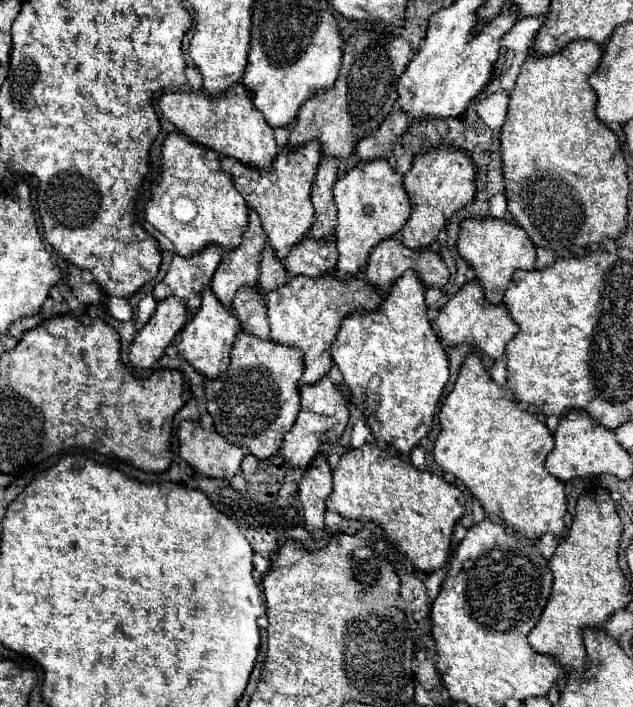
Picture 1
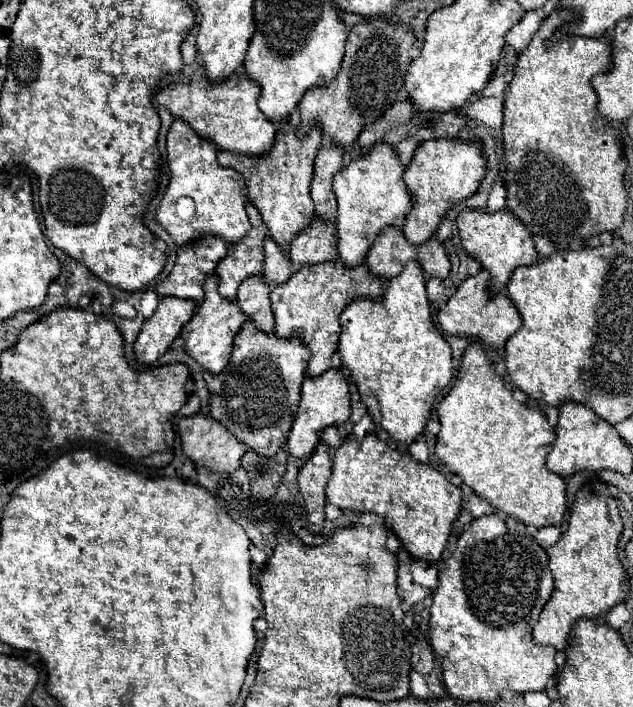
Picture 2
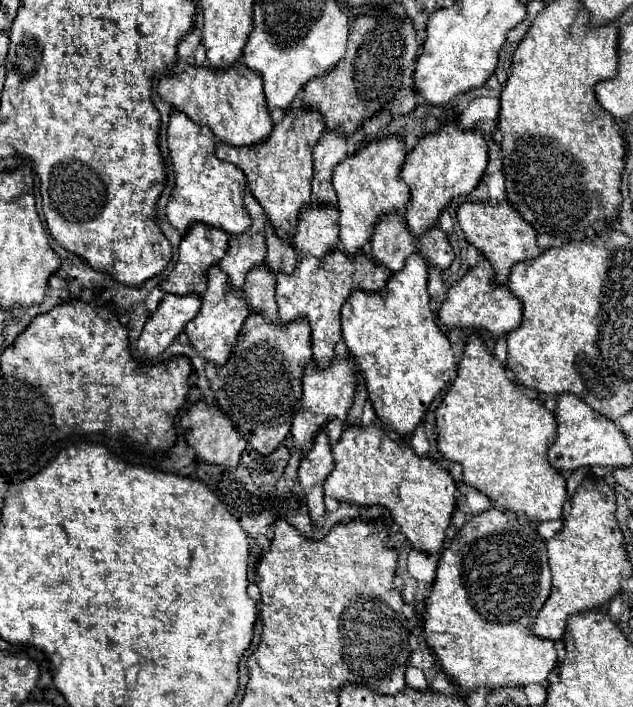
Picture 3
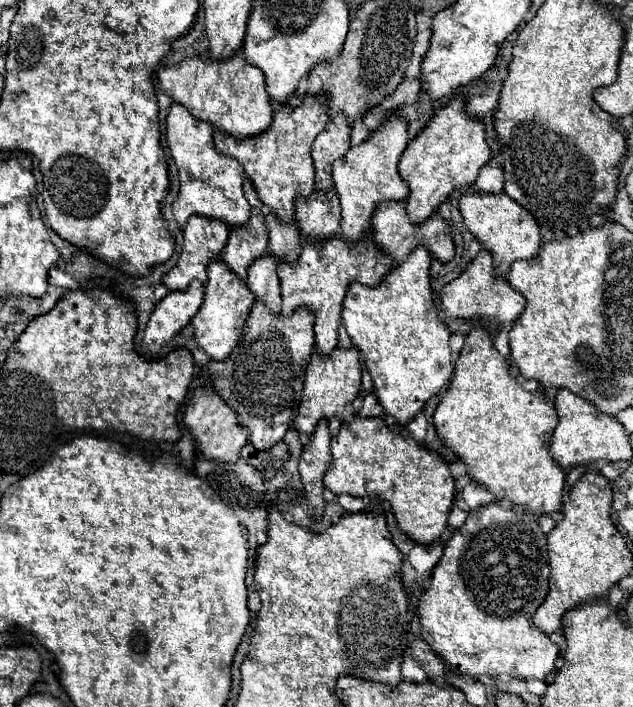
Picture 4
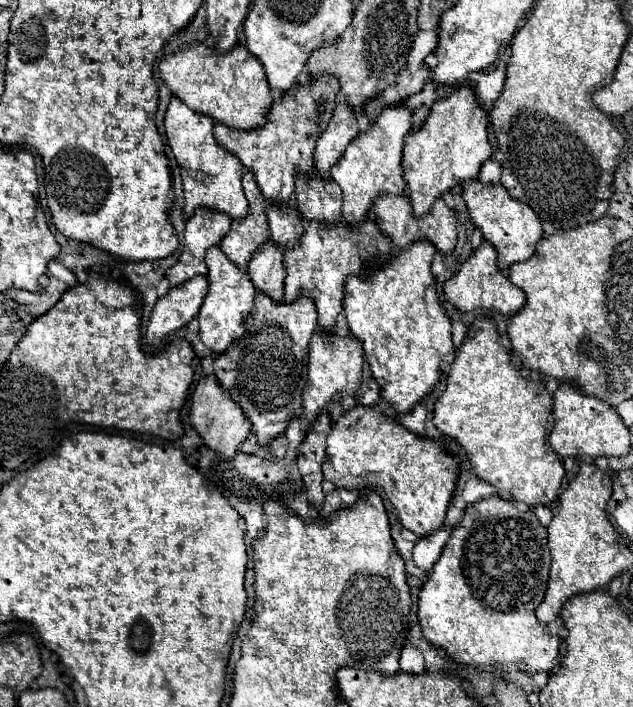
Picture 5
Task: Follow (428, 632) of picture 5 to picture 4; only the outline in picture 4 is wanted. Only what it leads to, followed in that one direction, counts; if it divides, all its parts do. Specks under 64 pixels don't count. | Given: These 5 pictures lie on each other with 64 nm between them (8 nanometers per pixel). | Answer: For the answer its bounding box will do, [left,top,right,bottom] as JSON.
[418,502,558,680]

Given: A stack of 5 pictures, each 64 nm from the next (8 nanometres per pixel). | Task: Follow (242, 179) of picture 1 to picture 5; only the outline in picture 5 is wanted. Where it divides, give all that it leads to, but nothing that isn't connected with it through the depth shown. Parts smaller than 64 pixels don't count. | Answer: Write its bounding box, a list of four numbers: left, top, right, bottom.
[214,76,340,204]

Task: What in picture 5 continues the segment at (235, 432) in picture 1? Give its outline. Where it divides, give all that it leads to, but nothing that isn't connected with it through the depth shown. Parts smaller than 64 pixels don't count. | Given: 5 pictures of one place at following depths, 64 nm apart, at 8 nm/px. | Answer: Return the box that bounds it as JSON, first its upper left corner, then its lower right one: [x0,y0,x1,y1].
[214,292,318,444]

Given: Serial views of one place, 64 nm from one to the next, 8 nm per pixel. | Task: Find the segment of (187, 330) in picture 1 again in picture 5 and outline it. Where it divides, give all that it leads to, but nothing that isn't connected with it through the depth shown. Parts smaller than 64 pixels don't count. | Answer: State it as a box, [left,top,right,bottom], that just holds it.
[198,246,256,352]

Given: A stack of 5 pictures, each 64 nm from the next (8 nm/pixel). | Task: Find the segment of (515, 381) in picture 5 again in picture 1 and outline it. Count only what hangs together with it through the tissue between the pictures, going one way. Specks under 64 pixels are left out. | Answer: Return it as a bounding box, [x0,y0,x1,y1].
[434,354,566,538]

